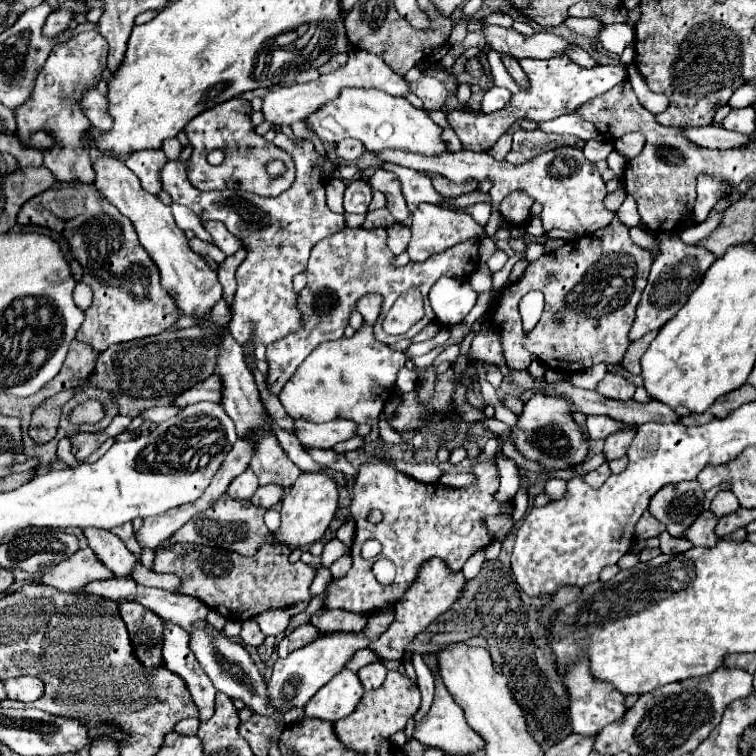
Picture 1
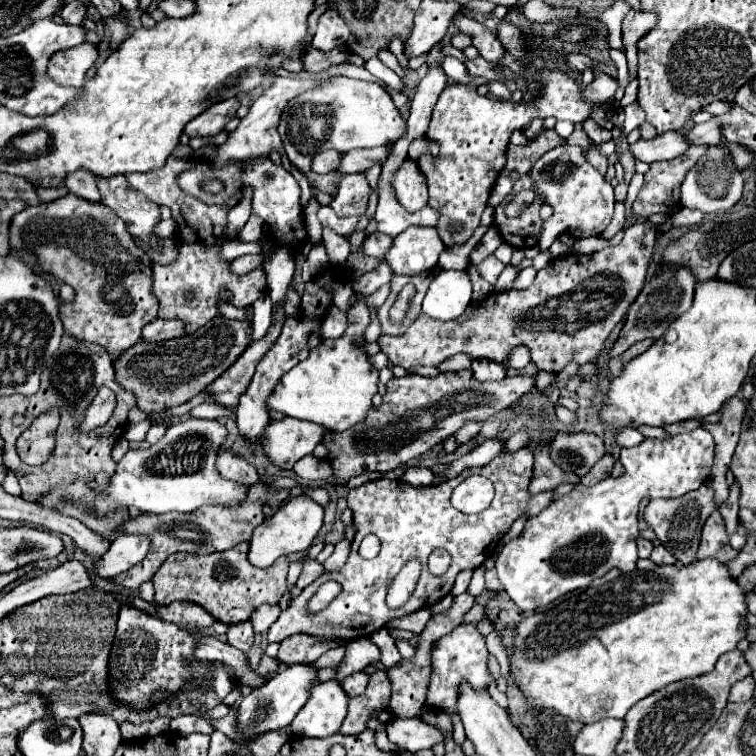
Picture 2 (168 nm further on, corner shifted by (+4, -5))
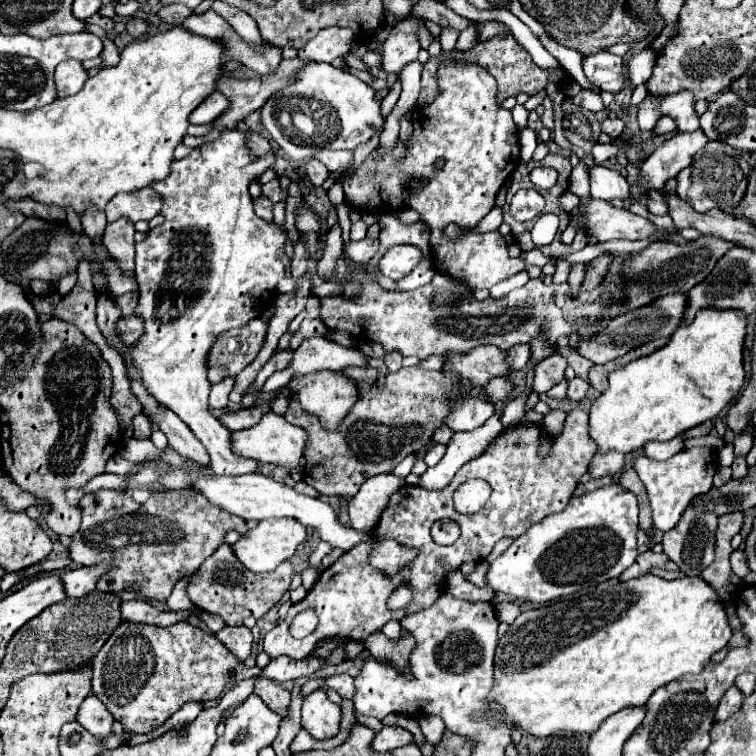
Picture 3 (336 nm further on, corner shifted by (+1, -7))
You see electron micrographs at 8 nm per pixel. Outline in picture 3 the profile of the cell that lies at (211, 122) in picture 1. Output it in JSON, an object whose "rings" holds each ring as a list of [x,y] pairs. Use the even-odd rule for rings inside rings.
{"rings":[[[212,91],[196,109],[190,113],[190,123],[192,125],[208,125],[212,123],[218,115],[226,111],[226,97],[220,91]]]}

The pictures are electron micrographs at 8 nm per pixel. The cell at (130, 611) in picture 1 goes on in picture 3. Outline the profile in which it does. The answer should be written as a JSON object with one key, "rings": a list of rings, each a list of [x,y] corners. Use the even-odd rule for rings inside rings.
{"rings":[[[178,621],[168,627],[120,623],[94,657],[92,693],[122,723],[126,733],[146,735],[188,701],[214,701],[242,663],[214,639],[214,633]]]}

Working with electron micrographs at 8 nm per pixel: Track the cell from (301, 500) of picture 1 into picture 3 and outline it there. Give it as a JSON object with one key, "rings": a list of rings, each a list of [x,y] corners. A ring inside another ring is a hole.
{"rings":[[[266,519],[260,521],[254,529],[248,529],[234,545],[232,551],[236,559],[250,571],[254,573],[264,573],[264,571],[274,571],[276,565],[282,561],[290,559],[296,551],[296,547],[306,539],[306,529],[294,521],[294,519]]]}

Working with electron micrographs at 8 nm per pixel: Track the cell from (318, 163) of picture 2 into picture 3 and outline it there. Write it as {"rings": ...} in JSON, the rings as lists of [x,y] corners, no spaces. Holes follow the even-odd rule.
{"rings":[[[308,159],[306,163],[304,163],[304,175],[308,177],[308,181],[310,181],[310,185],[312,187],[320,187],[326,179],[328,179],[328,171],[326,171],[326,167],[322,165],[322,163],[318,163],[316,159]]]}

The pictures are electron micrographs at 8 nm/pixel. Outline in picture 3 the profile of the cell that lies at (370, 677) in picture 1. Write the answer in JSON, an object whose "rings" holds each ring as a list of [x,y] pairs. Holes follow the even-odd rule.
{"rings":[[[346,673],[328,677],[328,679],[326,679],[326,685],[328,685],[330,689],[338,691],[342,699],[352,699],[352,695],[354,695],[354,681],[352,681],[352,677],[346,675]]]}

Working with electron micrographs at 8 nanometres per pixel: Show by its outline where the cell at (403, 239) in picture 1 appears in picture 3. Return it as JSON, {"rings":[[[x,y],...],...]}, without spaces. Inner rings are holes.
{"rings":[[[364,237],[360,241],[348,241],[344,245],[344,251],[346,251],[346,255],[352,261],[356,261],[356,263],[368,263],[376,255],[376,251],[378,251],[378,241],[370,239],[370,237]]]}

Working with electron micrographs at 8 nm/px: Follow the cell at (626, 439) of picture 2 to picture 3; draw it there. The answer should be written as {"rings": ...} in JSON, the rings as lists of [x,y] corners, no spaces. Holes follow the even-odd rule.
{"rings":[[[676,437],[672,441],[666,441],[666,443],[648,443],[642,451],[646,457],[650,459],[658,459],[658,461],[666,461],[670,457],[674,457],[676,453],[682,451],[682,443],[684,443],[684,437]]]}

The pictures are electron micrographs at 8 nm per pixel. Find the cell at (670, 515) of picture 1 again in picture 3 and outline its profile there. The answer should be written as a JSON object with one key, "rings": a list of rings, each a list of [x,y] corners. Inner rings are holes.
{"rings":[[[688,507],[684,511],[682,519],[678,521],[678,525],[674,529],[670,529],[668,533],[664,533],[664,537],[662,537],[664,553],[686,575],[700,577],[700,573],[714,561],[714,533],[716,533],[716,525],[718,525],[718,517],[714,513],[702,513],[702,511],[694,509],[694,507]]]}

